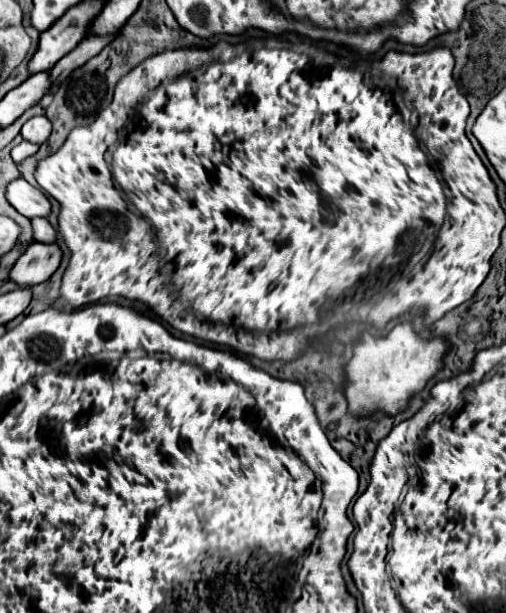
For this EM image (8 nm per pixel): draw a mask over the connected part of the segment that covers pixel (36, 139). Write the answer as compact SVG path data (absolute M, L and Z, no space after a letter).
M33 117L21 129L23 139L37 145L41 145L49 137L49 133L51 133L51 123L47 117Z

